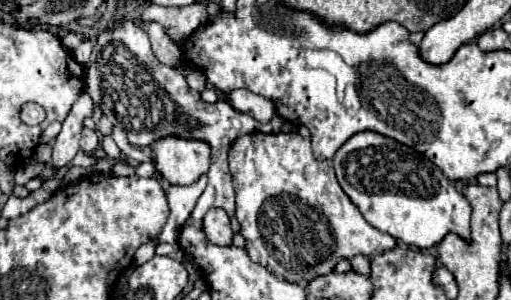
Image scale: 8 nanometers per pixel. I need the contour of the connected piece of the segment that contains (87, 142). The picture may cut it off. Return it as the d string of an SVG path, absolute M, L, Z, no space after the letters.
M84 129L82 131L82 139L80 139L80 149L88 157L92 157L94 151L96 151L96 147L98 147L98 133L96 131L90 131L90 129Z

